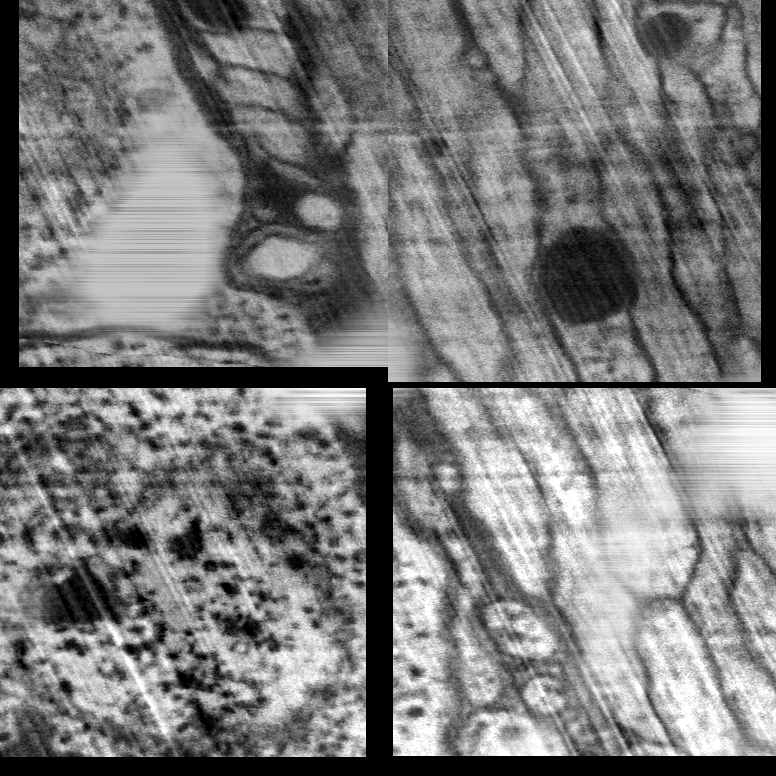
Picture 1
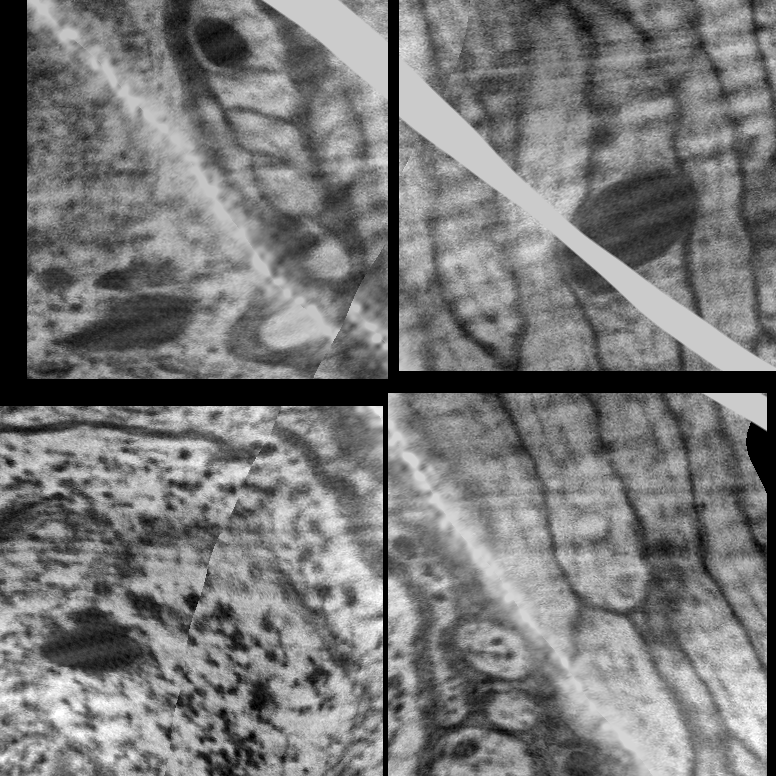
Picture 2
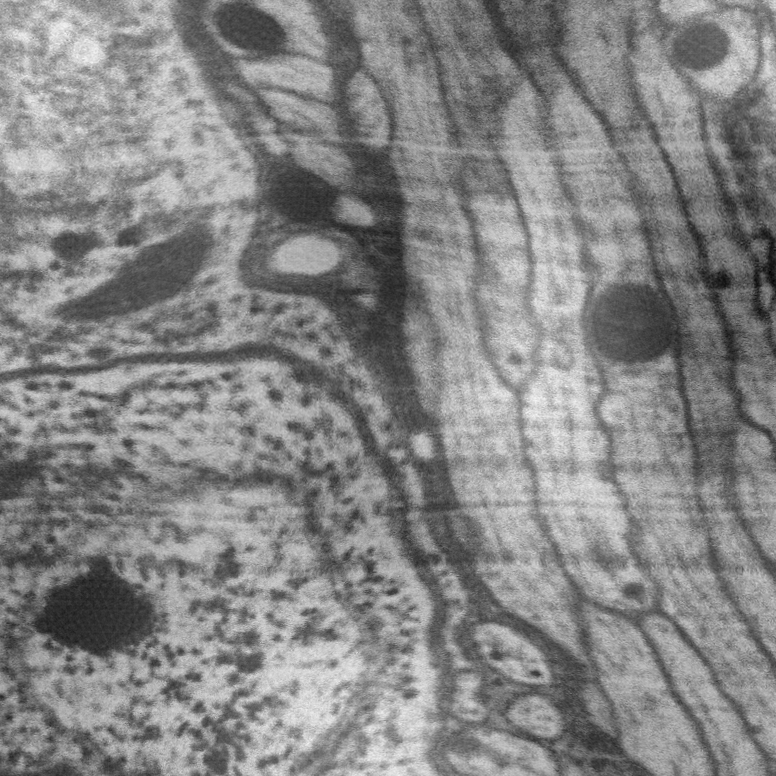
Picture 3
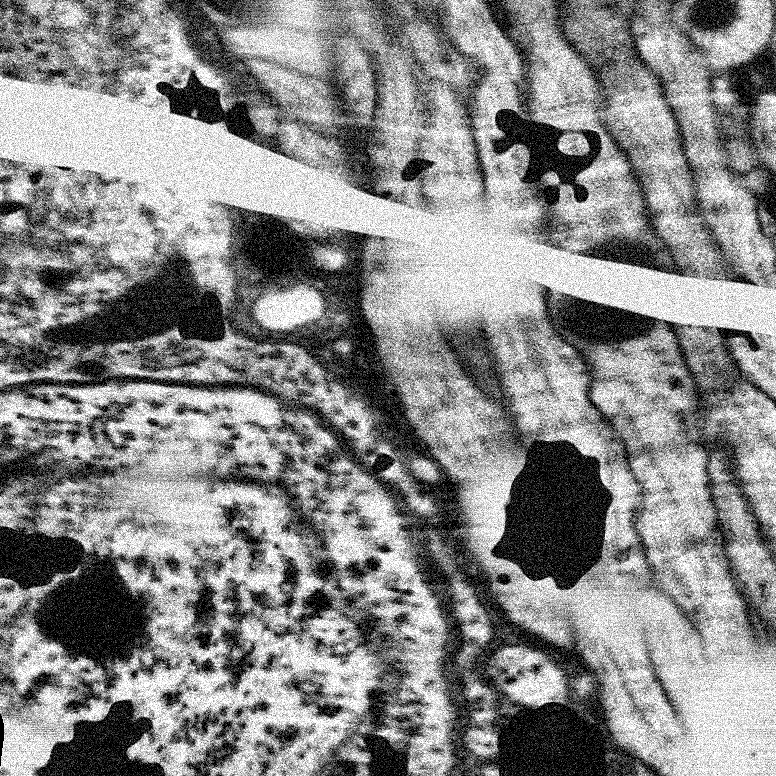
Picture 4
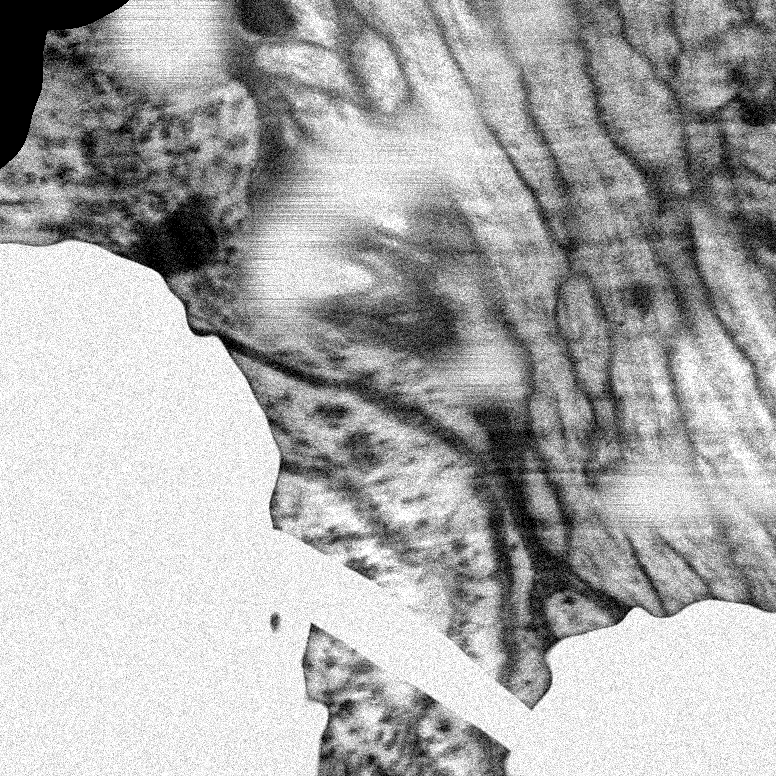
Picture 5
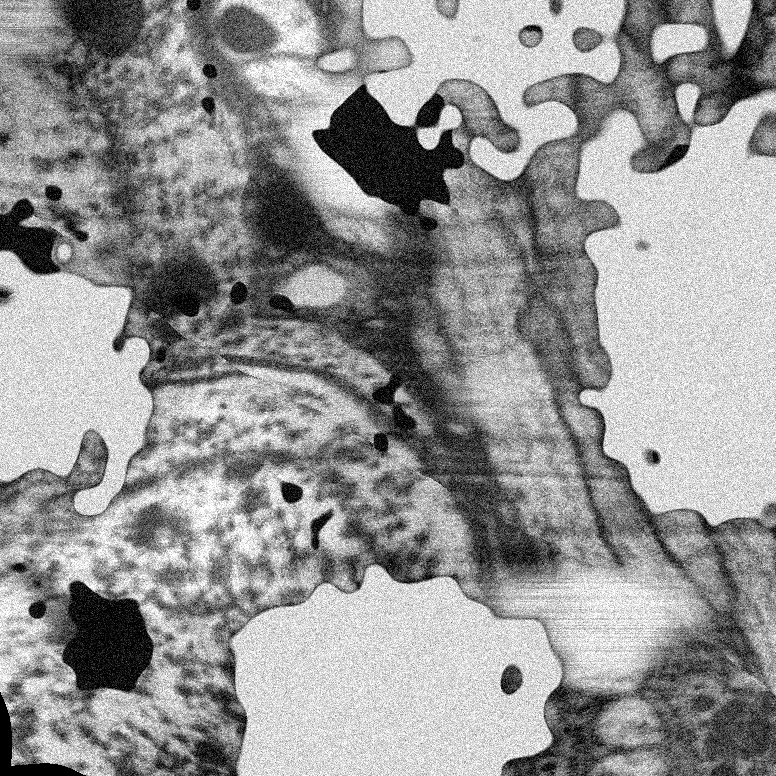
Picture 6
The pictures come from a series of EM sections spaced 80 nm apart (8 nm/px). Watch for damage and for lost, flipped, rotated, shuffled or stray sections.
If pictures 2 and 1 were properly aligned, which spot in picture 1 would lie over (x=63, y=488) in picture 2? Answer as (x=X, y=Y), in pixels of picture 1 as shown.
(x=80, y=409)

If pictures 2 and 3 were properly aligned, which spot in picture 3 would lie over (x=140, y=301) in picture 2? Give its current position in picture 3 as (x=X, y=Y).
(x=150, y=252)

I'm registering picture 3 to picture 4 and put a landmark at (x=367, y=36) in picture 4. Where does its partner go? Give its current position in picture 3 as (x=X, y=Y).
(x=385, y=67)

